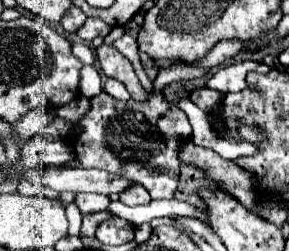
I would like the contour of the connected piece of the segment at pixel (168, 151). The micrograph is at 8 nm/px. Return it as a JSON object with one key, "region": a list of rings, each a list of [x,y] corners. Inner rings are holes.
{"region":[[[176,62],[158,70],[158,76],[154,80],[154,92],[148,92],[146,102],[120,102],[106,92],[94,96],[90,100],[90,112],[76,124],[72,148],[78,162],[84,168],[102,168],[114,174],[128,176],[142,184],[152,198],[174,198],[180,176],[178,152],[182,148],[182,142],[190,138],[192,126],[188,122],[188,116],[164,98],[162,88],[172,82],[194,80],[206,74],[208,72],[204,68]]]}

